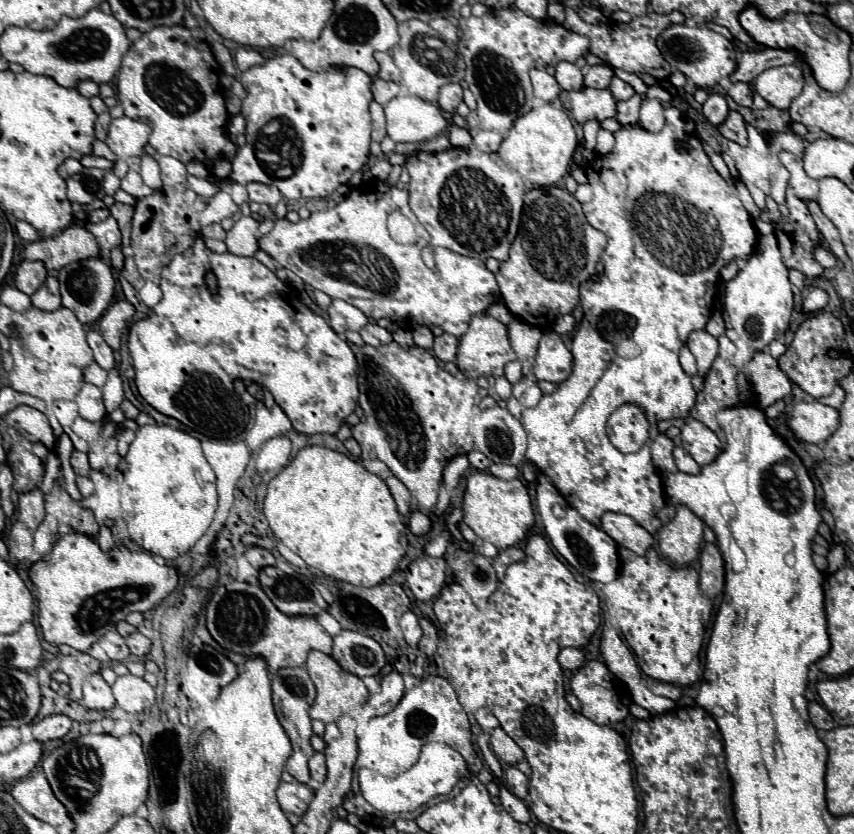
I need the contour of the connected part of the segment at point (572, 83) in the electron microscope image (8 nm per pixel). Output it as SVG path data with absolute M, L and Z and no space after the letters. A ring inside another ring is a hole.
M560 61L556 65L556 75L554 77L564 91L576 91L576 89L582 87L582 73L574 63Z

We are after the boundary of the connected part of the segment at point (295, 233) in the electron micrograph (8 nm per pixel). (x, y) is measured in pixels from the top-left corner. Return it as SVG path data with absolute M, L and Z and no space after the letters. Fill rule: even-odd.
M390 187L386 193L354 189L336 207L326 209L326 211L316 211L306 221L288 223L286 219L276 219L274 229L268 235L262 235L258 239L258 247L266 251L274 261L278 261L280 267L290 269L304 283L308 283L310 287L318 291L324 291L332 299L344 299L348 303L356 301L356 307L360 307L366 315L374 319L390 317L392 321L408 321L408 301L412 301L416 305L414 313L416 317L420 317L422 323L440 325L446 333L460 337L466 333L472 315L482 313L488 305L494 303L492 293L498 291L496 279L480 259L464 257L464 255L458 255L442 247L434 249L436 271L428 269L422 261L422 249L428 243L430 243L428 233L424 231L424 227L408 207L408 191L402 191L398 187ZM392 211L404 213L406 219L410 221L411 229L402 239L398 239L398 235L394 237L386 229L386 219L392 215Z

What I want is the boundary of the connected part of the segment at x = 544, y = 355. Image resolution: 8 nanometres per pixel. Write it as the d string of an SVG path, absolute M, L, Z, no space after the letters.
M554 331L544 333L538 343L538 353L534 363L536 379L560 383L570 375L570 371L572 371L572 353L566 349L560 335L556 335Z

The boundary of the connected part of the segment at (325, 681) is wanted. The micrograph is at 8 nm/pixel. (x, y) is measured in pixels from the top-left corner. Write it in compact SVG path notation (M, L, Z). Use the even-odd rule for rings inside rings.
M310 651L304 669L308 671L310 679L316 685L316 701L310 707L310 717L312 719L320 719L324 723L334 721L336 717L344 715L344 713L354 713L366 699L368 699L368 689L362 683L360 677L344 671L330 655L320 653L320 651Z

